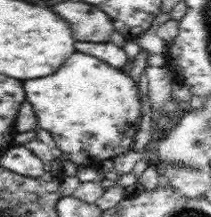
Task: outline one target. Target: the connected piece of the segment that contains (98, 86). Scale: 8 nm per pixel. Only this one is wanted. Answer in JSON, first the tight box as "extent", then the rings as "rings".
{"extent":[25,53,143,169],"rings":[[[73,53],[65,61],[65,65],[53,75],[25,81],[25,93],[39,121],[38,127],[47,130],[52,135],[59,149],[67,153],[69,159],[77,167],[93,167],[93,169],[101,169],[102,161],[105,159],[111,160],[112,157],[133,150],[135,133],[139,129],[143,115],[139,92],[139,83],[135,82],[127,71],[113,67],[102,59],[83,55],[83,53]]]}

